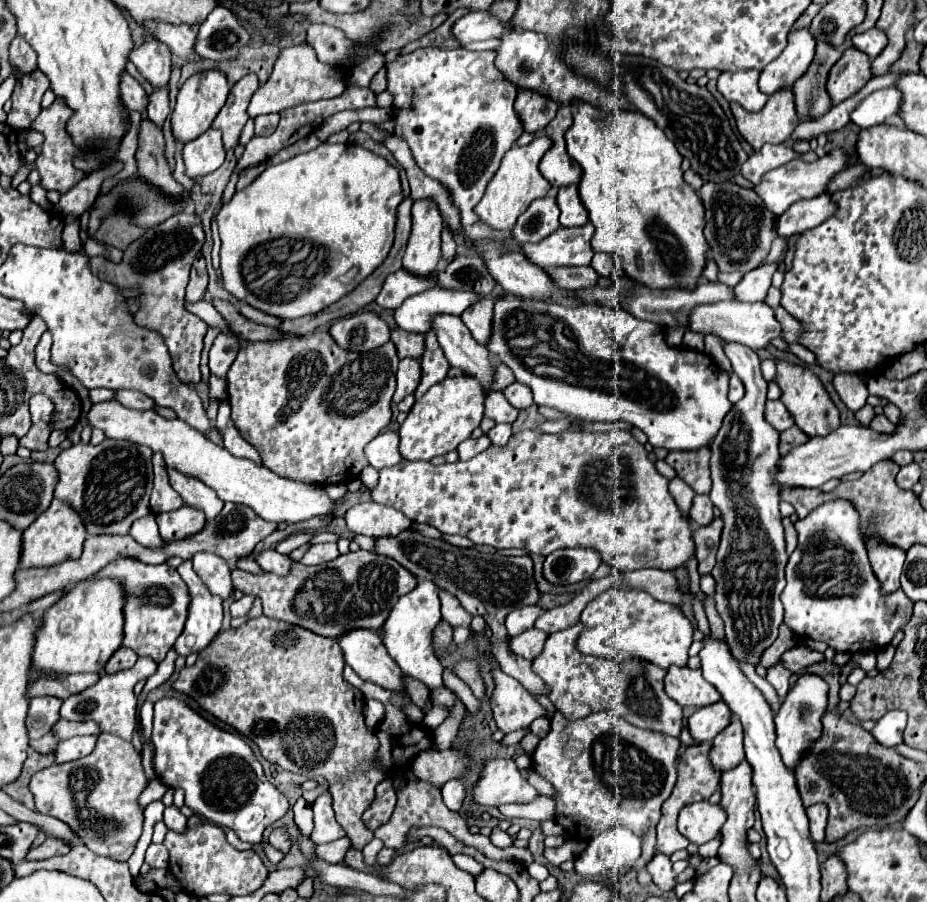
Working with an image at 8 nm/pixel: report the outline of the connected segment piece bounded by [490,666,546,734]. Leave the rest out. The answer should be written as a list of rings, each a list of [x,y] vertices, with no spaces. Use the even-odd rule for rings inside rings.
[[[498,666],[494,670],[496,688],[492,694],[492,710],[498,728],[508,734],[521,729],[525,722],[546,716],[546,710],[518,682],[506,676]]]

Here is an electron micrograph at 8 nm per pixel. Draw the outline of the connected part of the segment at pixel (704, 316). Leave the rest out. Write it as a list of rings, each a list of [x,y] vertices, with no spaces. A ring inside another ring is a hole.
[[[712,302],[712,304],[700,304],[696,308],[692,308],[690,316],[688,316],[688,328],[692,332],[700,332],[700,334],[714,334],[726,342],[736,342],[736,344],[744,344],[752,350],[764,348],[772,342],[772,338],[780,336],[780,324],[774,318],[774,310],[764,304],[764,302]]]

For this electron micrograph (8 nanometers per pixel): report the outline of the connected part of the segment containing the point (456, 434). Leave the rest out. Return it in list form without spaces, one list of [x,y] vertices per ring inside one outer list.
[[[468,374],[456,378],[444,378],[434,384],[418,398],[408,412],[406,420],[400,424],[400,454],[404,460],[432,460],[434,456],[444,456],[466,440],[484,416],[484,390],[480,382]]]

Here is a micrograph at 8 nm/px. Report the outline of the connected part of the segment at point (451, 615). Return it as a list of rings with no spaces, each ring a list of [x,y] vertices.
[[[444,590],[438,592],[440,596],[440,610],[442,610],[442,618],[448,624],[456,624],[456,626],[468,626],[472,616],[468,612],[462,612],[462,608],[458,606],[458,600],[454,600],[454,596],[446,594]]]

